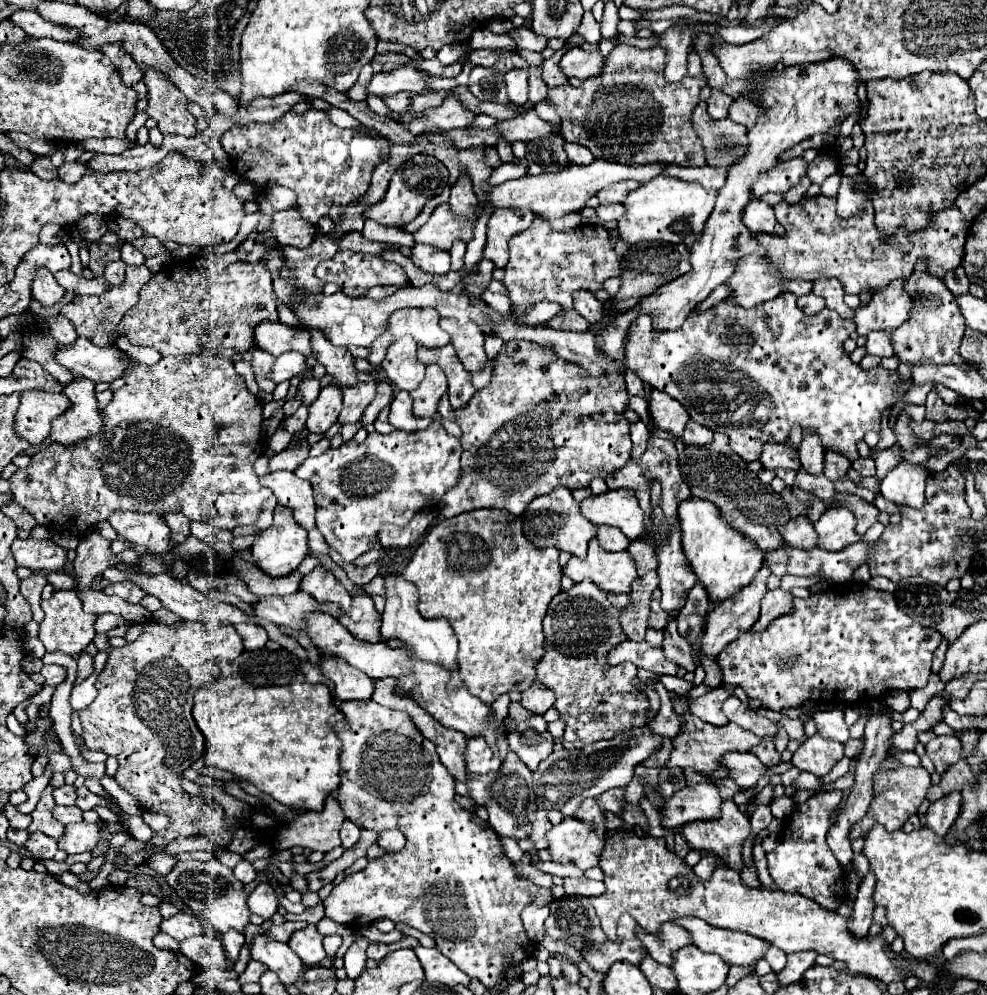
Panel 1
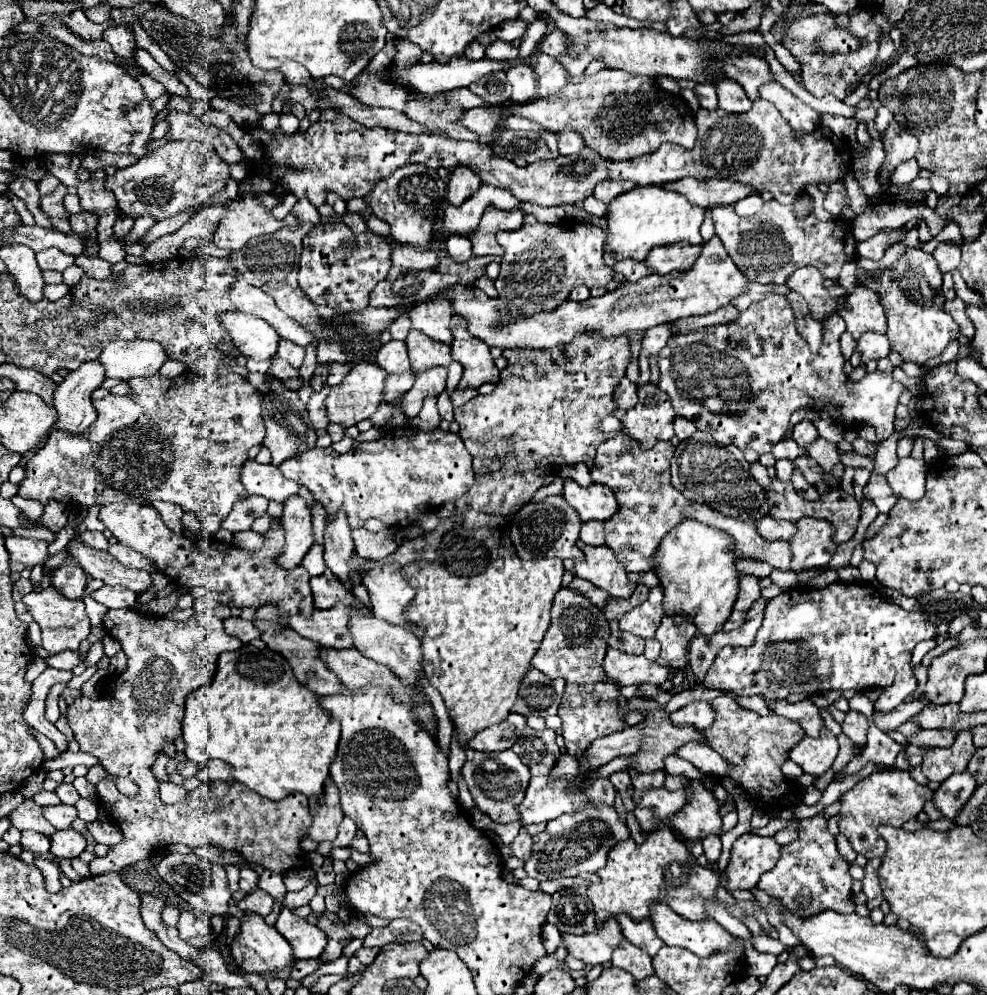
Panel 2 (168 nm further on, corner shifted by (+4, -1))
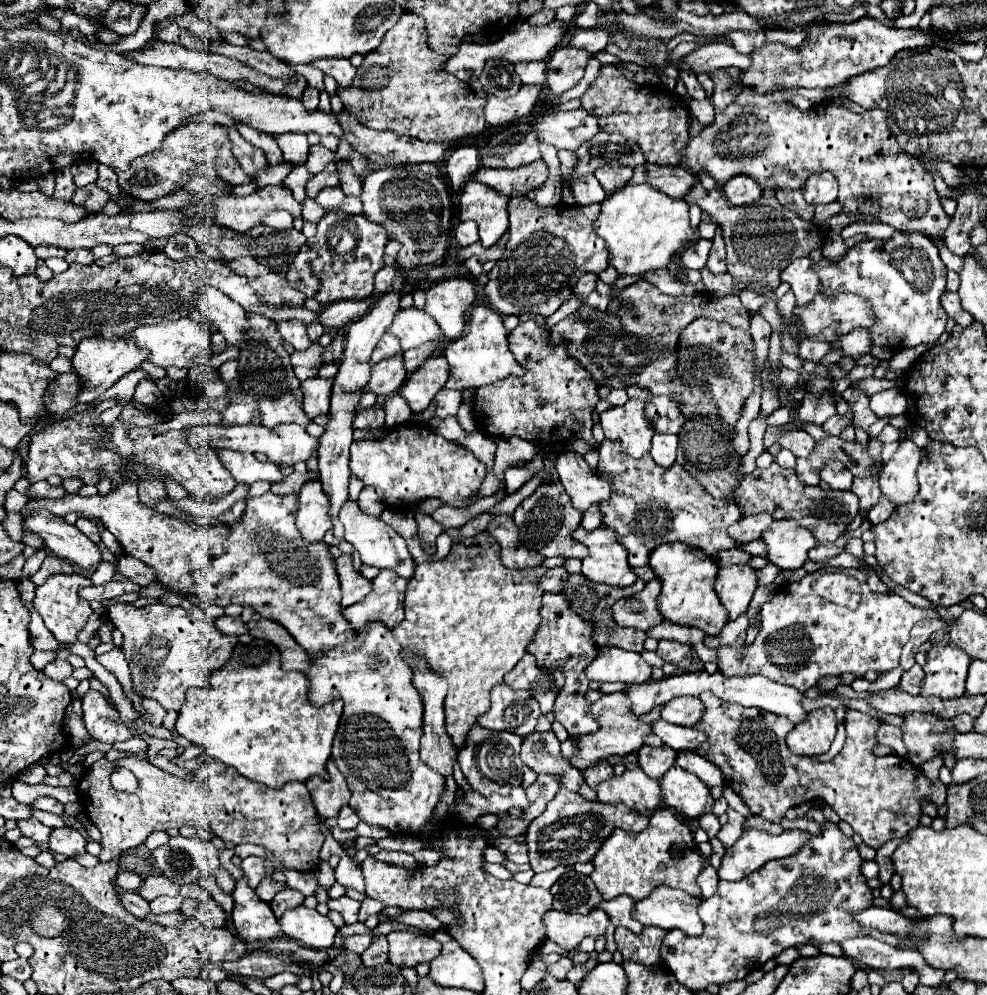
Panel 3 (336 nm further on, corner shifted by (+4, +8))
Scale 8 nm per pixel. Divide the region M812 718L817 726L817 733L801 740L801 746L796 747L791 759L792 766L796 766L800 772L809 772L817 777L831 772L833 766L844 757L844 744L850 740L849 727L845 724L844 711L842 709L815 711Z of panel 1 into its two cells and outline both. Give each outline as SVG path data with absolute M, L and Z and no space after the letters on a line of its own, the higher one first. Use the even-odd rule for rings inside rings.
M842 709L815 711L812 718L817 726L816 734L820 734L822 738L836 740L843 745L850 740L849 727L845 724Z
M820 734L801 740L800 745L792 754L792 766L817 777L831 772L833 766L844 757L844 745L841 742L822 738Z

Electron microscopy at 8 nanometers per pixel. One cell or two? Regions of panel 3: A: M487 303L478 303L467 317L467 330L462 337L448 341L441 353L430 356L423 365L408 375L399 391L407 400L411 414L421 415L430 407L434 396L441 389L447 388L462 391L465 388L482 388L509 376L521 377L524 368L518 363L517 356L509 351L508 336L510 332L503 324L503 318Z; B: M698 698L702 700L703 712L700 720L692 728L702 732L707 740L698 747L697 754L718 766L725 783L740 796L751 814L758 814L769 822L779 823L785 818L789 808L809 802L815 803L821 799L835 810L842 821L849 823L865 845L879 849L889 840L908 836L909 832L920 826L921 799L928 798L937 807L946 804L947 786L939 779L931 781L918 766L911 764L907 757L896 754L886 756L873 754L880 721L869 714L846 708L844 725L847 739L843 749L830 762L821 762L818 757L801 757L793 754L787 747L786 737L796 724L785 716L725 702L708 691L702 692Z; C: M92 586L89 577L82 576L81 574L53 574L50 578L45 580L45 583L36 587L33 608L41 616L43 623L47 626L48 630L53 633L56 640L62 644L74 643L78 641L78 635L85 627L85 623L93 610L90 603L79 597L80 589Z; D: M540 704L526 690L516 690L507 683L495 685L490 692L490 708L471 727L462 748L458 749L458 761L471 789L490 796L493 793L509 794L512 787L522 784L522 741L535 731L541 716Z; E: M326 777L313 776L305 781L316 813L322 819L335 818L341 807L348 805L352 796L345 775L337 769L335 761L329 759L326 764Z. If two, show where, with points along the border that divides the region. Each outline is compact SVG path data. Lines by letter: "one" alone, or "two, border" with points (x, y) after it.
A: two, border (440, 353), (444, 356), (449, 366), (448, 377), (444, 387)
B: one
C: one
D: two, border (476, 725), (494, 730), (511, 731), (523, 737)
E: one

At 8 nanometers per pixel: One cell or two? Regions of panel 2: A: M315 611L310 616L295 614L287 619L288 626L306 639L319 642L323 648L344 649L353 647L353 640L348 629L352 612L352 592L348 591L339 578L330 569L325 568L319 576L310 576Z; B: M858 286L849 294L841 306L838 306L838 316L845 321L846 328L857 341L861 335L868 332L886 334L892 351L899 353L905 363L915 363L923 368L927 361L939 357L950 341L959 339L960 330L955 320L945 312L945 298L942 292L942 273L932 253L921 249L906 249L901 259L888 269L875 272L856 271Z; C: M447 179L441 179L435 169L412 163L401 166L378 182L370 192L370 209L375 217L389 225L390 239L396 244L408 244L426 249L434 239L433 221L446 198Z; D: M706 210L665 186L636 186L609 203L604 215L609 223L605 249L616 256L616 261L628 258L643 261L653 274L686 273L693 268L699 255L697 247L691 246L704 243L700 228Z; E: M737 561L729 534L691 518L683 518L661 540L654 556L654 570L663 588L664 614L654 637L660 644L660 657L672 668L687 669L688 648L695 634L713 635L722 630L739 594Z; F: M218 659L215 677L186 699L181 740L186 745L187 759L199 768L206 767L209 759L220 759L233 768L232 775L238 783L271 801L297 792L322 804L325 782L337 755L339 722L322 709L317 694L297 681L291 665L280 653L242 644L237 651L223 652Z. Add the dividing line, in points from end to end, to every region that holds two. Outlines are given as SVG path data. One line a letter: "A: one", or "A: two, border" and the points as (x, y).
A: two, border (351, 606), (337, 603), (329, 608), (315, 608)
B: two, border (858, 285), (870, 288), (877, 295), (887, 315), (886, 333)
C: one
D: two, border (692, 245), (689, 242), (683, 241), (656, 245), (648, 251), (643, 260)
E: two, border (664, 614), (682, 613), (699, 632)
F: one

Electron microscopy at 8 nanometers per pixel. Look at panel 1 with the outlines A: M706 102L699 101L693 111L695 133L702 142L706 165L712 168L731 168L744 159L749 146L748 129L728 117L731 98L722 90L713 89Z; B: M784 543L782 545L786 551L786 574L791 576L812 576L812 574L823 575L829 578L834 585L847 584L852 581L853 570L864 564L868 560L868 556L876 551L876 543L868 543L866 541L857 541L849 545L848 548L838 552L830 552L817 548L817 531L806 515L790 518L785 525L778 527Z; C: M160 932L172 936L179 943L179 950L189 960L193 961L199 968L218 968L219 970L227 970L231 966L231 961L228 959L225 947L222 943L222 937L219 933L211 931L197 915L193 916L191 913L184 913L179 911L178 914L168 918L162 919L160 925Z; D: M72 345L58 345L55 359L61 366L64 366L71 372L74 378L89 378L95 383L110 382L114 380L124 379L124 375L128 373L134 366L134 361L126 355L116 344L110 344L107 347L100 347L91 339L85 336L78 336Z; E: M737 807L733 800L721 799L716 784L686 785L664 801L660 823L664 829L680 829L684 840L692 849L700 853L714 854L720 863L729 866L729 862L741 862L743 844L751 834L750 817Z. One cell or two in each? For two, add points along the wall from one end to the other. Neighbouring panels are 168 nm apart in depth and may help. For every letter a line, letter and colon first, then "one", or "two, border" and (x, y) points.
A: two, border (706, 102), (707, 111), (714, 118), (727, 117)
B: two, border (784, 543), (786, 542), (799, 548), (815, 547)
C: two, border (208, 930), (197, 935), (185, 937), (178, 942)
D: one
E: two, border (723, 800), (720, 805), (720, 813), (714, 818), (688, 821), (680, 828)

